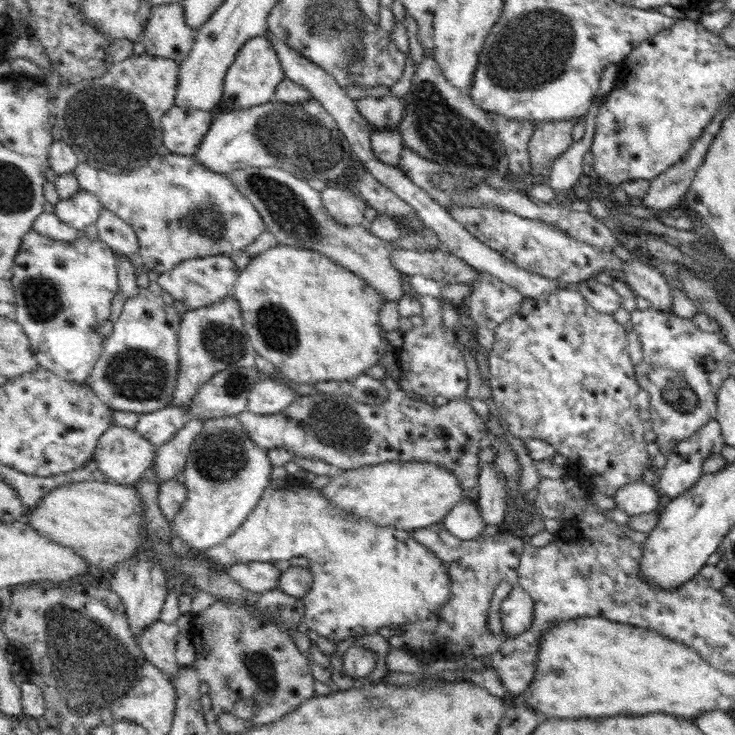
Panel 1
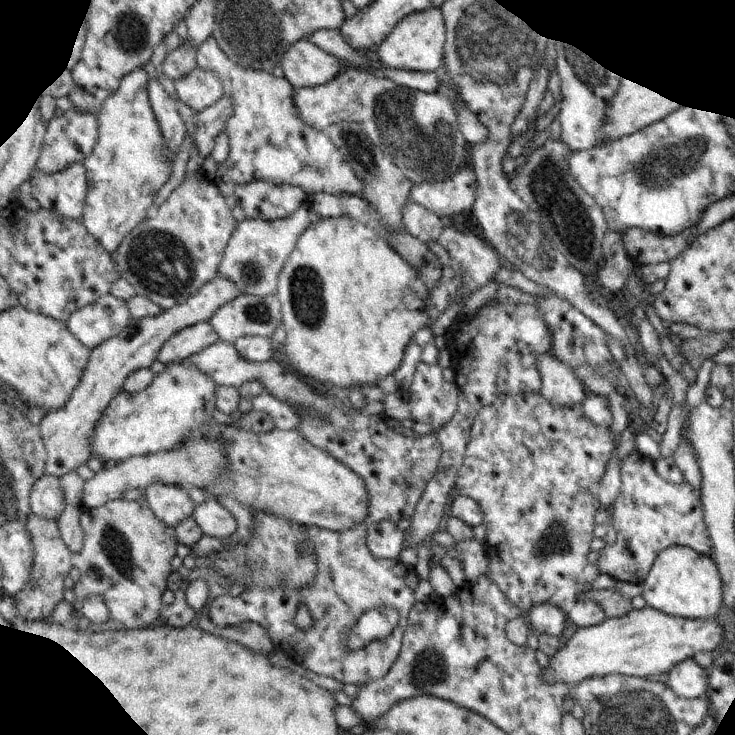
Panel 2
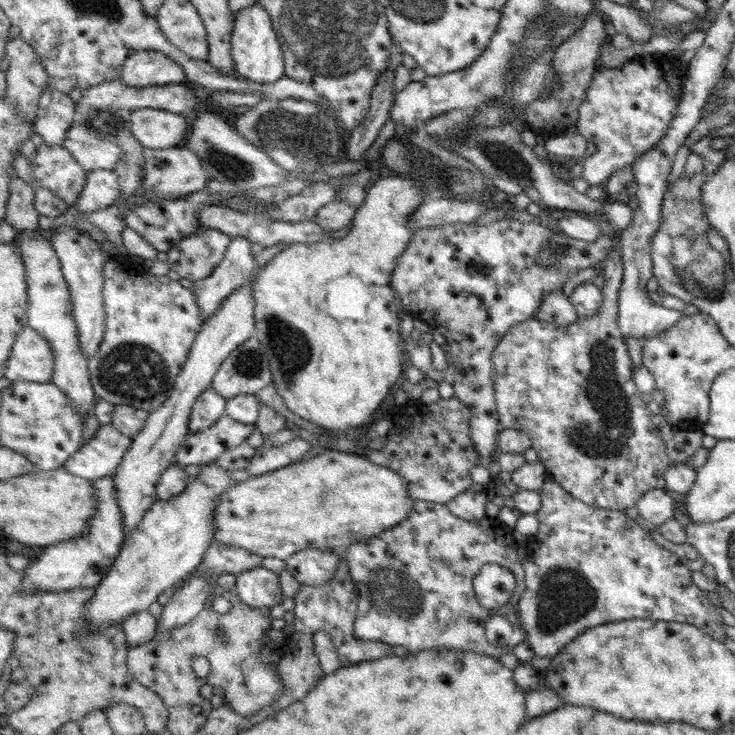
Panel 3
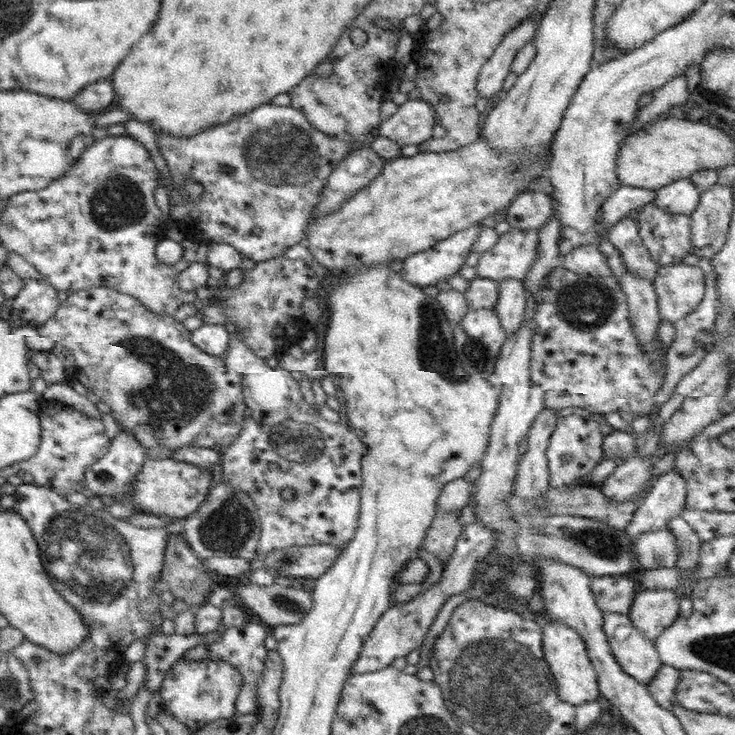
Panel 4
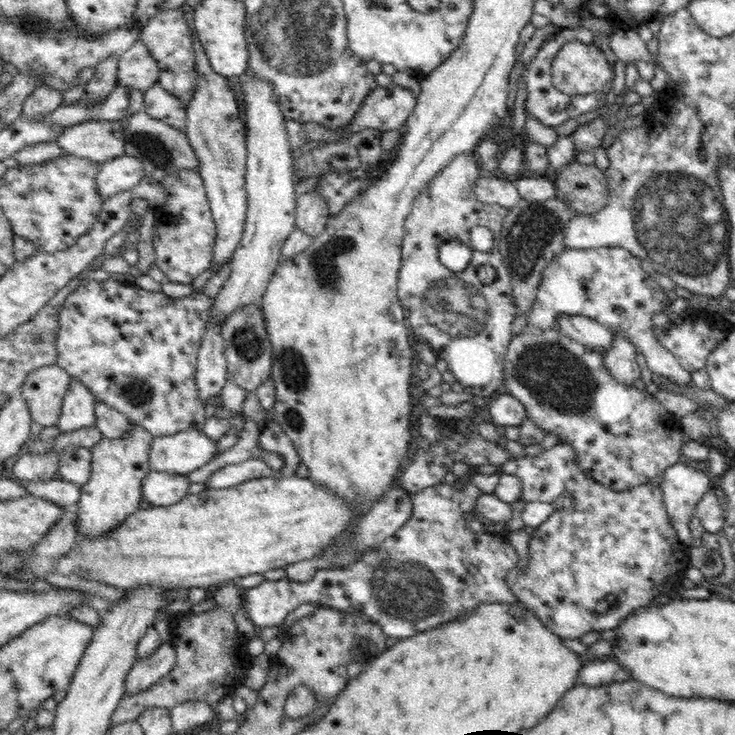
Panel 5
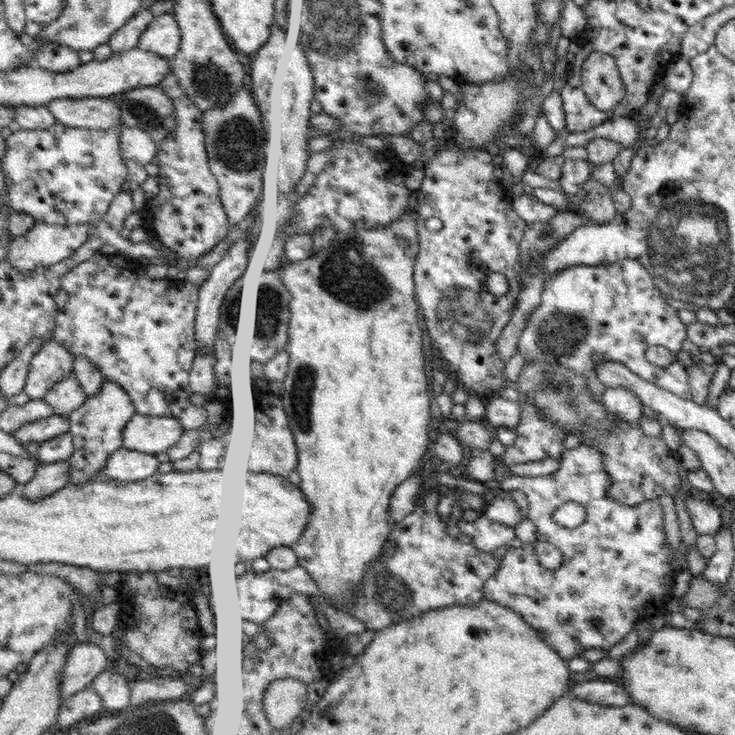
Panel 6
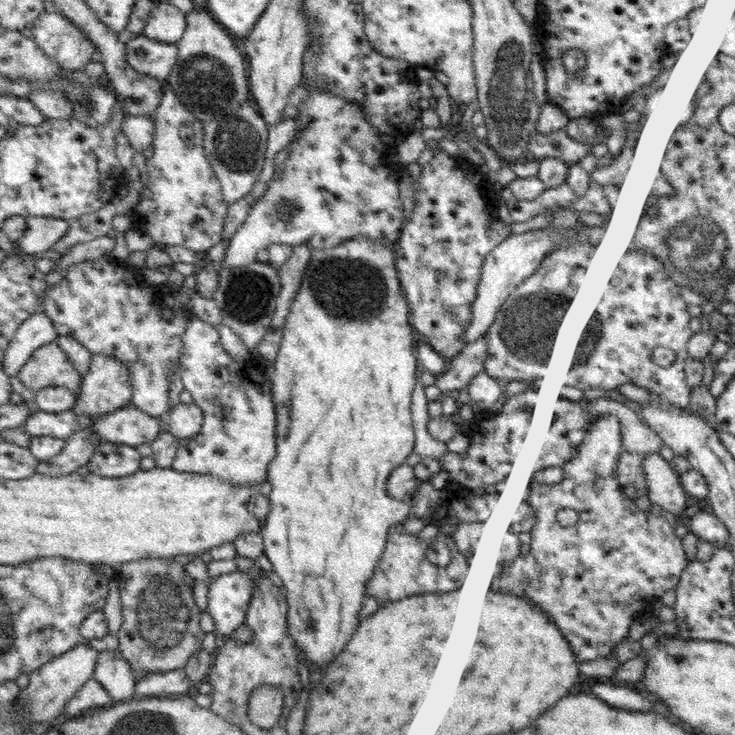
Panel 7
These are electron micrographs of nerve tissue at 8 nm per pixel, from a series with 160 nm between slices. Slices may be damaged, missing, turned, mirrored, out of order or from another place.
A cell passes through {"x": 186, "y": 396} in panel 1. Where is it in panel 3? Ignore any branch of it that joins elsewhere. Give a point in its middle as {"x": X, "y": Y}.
{"x": 239, "y": 269}

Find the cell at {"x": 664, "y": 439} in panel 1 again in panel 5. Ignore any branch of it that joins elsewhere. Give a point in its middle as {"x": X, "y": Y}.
{"x": 699, "y": 333}

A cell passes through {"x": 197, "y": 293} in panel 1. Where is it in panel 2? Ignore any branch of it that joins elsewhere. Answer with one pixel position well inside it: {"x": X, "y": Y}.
{"x": 269, "y": 202}

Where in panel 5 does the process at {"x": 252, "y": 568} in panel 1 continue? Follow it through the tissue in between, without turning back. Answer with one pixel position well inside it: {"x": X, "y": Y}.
{"x": 436, "y": 571}

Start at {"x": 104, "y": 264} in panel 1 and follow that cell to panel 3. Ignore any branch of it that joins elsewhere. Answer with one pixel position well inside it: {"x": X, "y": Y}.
{"x": 51, "y": 307}

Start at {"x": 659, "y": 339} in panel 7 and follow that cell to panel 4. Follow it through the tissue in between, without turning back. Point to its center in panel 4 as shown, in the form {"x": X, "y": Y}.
{"x": 171, "y": 488}

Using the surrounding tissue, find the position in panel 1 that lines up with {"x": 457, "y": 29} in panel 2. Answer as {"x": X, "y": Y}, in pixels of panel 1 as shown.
{"x": 285, "y": 27}

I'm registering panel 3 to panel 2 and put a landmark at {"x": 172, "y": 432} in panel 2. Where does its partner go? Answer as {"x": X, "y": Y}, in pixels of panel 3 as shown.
{"x": 226, "y": 517}

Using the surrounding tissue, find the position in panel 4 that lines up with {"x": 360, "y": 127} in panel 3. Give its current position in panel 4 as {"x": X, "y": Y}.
{"x": 443, "y": 599}

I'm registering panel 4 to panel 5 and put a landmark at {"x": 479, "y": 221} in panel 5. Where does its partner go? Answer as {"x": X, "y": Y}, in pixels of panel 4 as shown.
{"x": 289, "y": 531}

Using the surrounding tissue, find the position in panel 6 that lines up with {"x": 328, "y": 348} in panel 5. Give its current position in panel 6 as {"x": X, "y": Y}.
{"x": 338, "y": 346}

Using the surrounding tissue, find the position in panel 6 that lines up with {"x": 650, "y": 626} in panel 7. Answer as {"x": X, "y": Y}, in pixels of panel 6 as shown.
{"x": 651, "y": 623}

